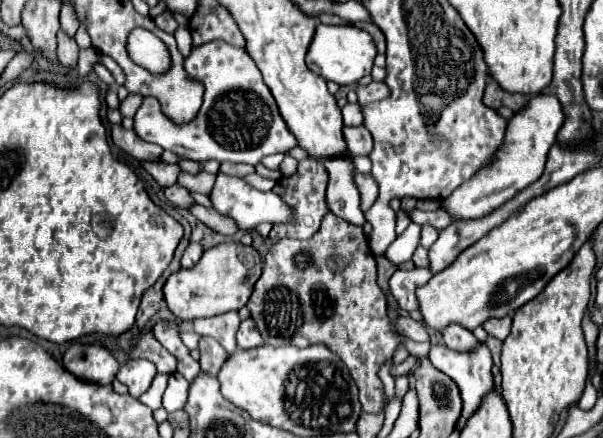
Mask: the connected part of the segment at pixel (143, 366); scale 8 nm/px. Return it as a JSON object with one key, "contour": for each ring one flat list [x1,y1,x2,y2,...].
{"contour":[[128,360,126,364,120,366,118,370,118,380,128,388,128,394,134,398,140,398,144,394,152,380,156,376,156,368,148,360]]}

